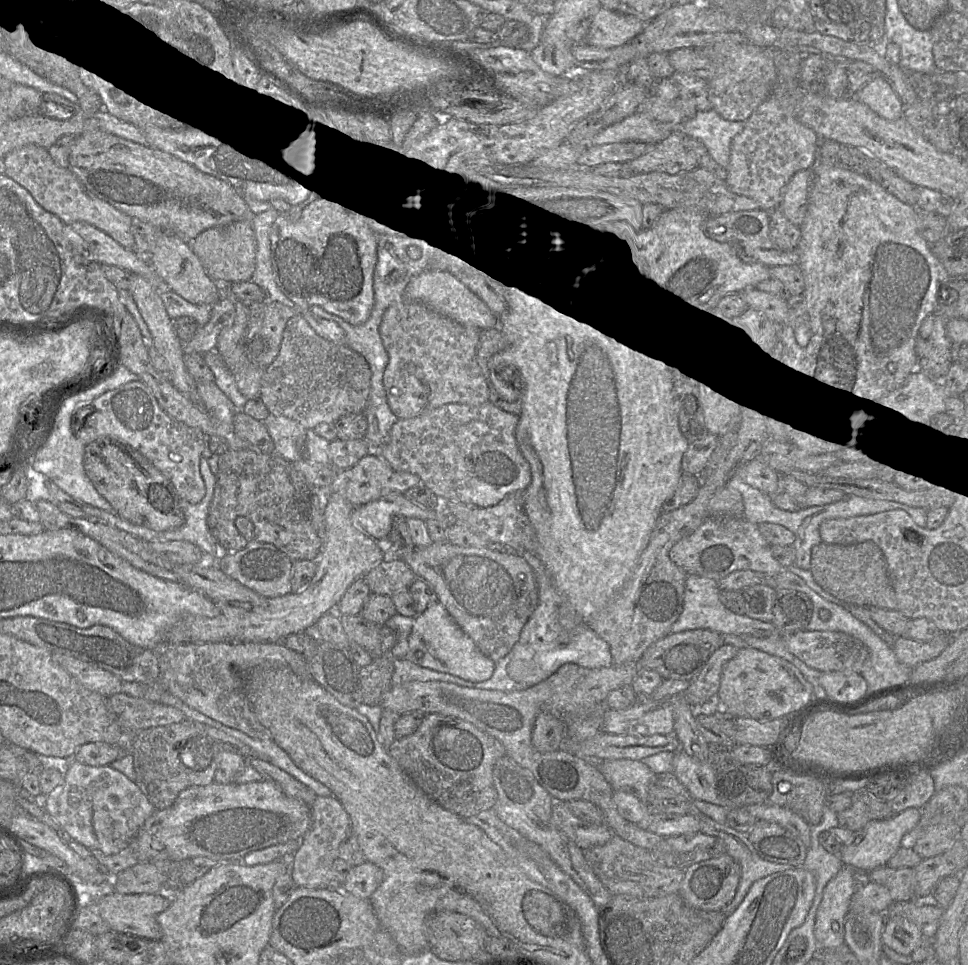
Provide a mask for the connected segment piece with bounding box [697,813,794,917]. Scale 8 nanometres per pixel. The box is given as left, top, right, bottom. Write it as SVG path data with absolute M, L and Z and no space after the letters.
M703 813L697 815L700 823L699 832L721 839L726 847L726 853L739 864L741 869L741 878L736 895L723 910L726 917L740 906L755 881L794 867L761 858L750 842L748 834L738 832L728 825L720 824Z

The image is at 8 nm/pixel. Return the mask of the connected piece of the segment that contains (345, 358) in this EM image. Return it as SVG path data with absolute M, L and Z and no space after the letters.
M303 314L289 319L285 327L281 348L276 359L264 370L259 398L271 415L284 416L314 429L321 423L335 423L344 415L363 412L370 393L371 369L367 360L347 345L340 345L321 336Z

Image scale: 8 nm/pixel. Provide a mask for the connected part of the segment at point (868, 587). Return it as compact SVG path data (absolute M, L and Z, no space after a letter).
M822 541L812 549L809 570L817 584L844 603L887 610L897 609L896 595L888 576L885 556L872 541L850 545Z

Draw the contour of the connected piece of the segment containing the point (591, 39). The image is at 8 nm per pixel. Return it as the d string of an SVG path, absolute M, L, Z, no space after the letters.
M600 8L591 18L584 42L612 49L630 42L645 29L646 23L633 15Z

